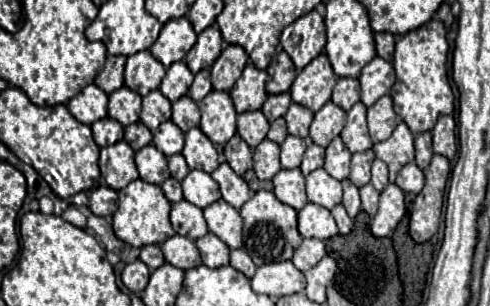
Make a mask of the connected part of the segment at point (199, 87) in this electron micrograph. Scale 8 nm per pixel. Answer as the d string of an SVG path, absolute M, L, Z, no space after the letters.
M203 69L201 73L195 75L195 81L193 81L191 89L189 89L189 95L193 97L193 101L201 101L211 91L213 91L213 87L211 87L211 79L209 79L209 71Z

